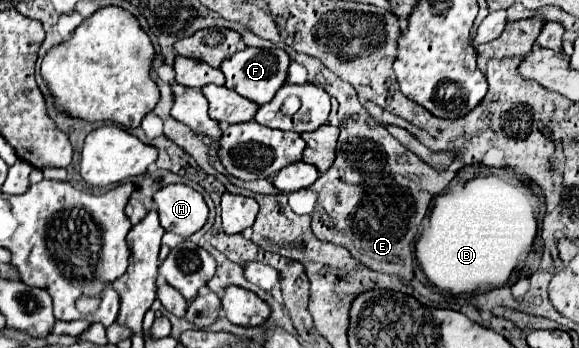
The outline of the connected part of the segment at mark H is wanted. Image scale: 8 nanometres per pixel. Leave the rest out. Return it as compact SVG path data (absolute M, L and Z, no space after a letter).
M169 184L155 192L153 196L161 226L167 232L175 232L189 238L193 232L201 230L207 222L209 208L199 192L185 184Z

